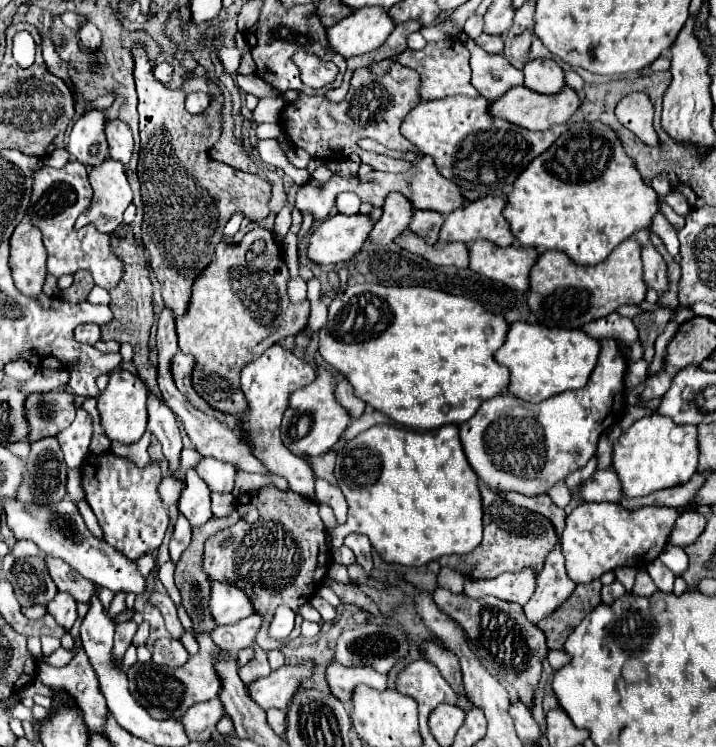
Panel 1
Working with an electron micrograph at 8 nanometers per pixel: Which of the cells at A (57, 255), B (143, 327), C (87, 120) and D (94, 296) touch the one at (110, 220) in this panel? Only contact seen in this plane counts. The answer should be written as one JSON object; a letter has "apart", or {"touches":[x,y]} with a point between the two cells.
{"A":{"touches":[88,207]},"B":{"touches":[116,228]},"C":{"touches":[99,163]},"D":"apart"}

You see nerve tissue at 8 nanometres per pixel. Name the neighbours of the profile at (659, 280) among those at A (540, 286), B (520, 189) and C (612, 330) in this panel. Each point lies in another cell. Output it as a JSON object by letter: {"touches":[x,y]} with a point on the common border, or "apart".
{"A":{"touches":[641,259]},"B":{"touches":[640,231]},"C":"apart"}

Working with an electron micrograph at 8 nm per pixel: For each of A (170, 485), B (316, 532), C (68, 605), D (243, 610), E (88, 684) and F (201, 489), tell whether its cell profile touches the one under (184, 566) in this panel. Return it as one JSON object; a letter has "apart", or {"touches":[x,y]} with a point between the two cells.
{"A":"apart","B":{"touches":[204,548]},"C":"apart","D":{"touches":[209,607]},"E":"apart","F":{"touches":[203,523]}}

